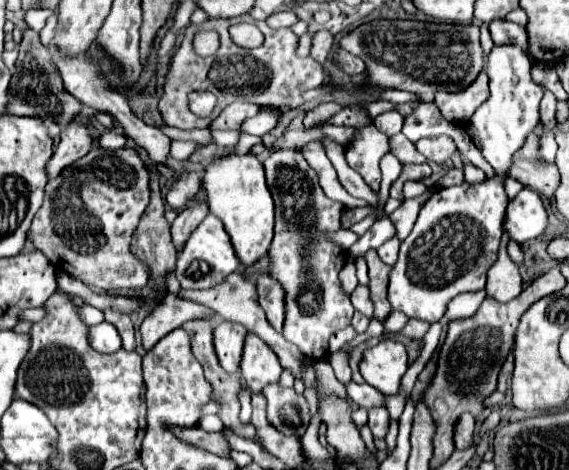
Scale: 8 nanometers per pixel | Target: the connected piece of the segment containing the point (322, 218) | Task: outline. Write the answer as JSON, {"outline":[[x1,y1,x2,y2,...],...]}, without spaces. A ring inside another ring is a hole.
{"outline":[[277,150,265,162,267,184,275,200,275,238,271,242,271,266,267,268,287,292,287,316,283,336,311,360,329,354,329,336,347,328,355,312,339,284,339,270,345,266,345,250,327,242,327,230,341,228,343,206,325,198,317,174,309,168,299,150]]}

